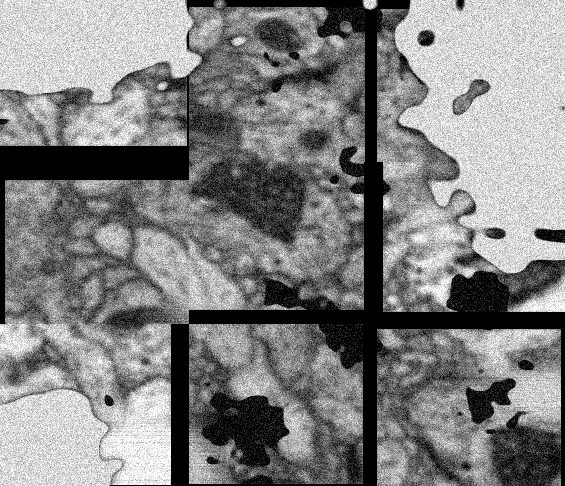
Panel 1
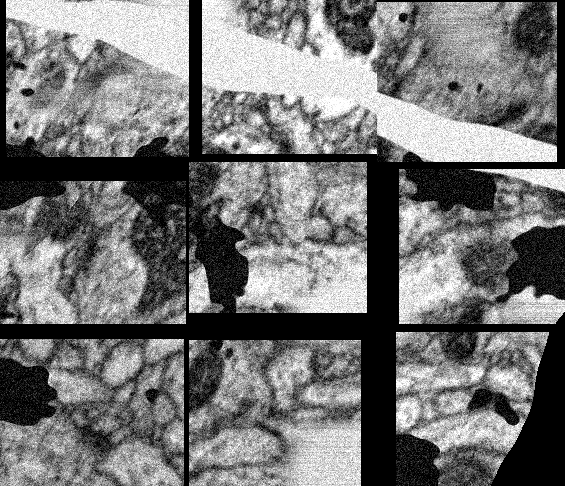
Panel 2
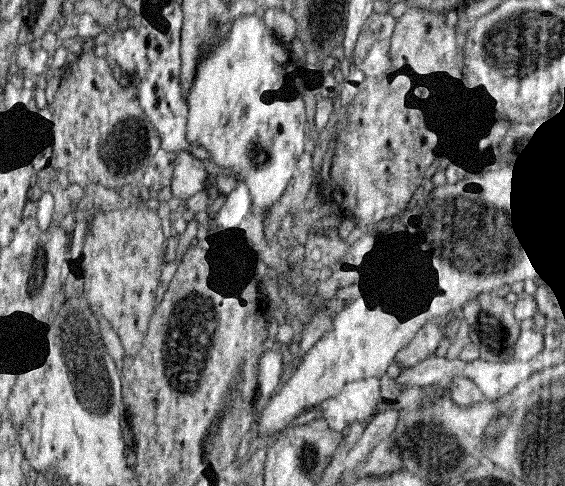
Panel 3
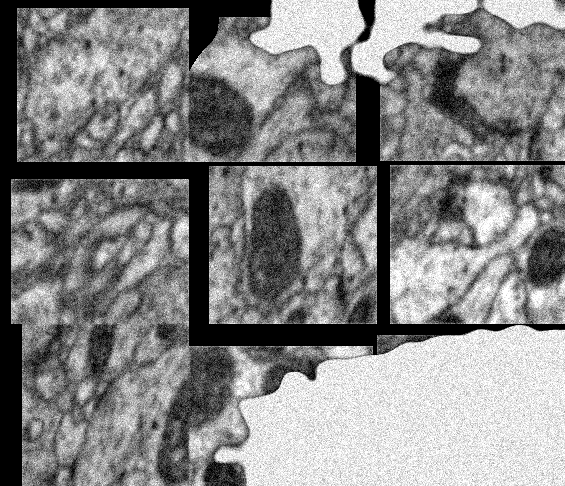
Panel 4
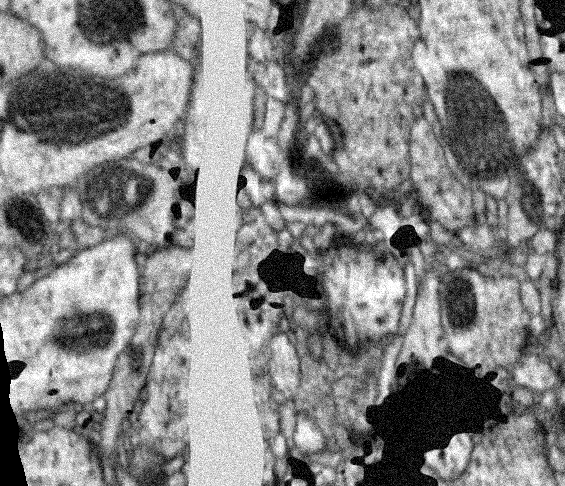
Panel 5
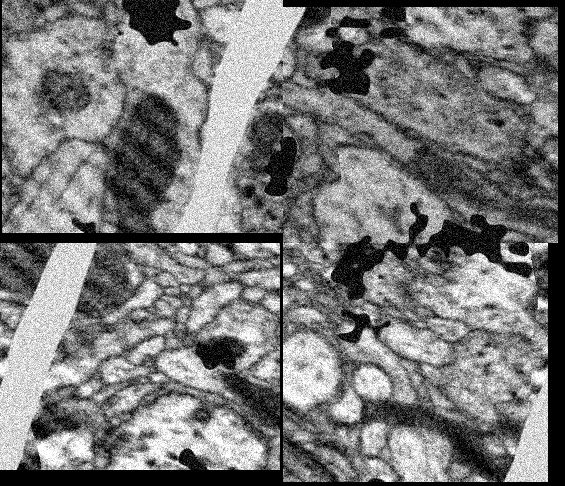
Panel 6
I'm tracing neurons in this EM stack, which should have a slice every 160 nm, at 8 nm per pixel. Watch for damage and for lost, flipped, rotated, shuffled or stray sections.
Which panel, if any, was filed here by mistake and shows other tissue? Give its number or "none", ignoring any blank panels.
none

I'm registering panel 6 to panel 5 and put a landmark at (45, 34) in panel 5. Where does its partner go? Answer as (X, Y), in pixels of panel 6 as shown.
(71, 148)

